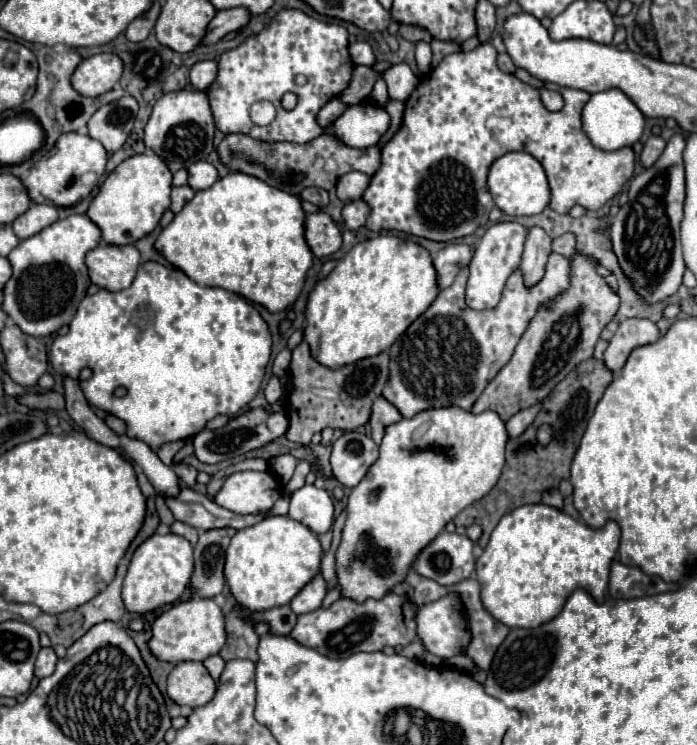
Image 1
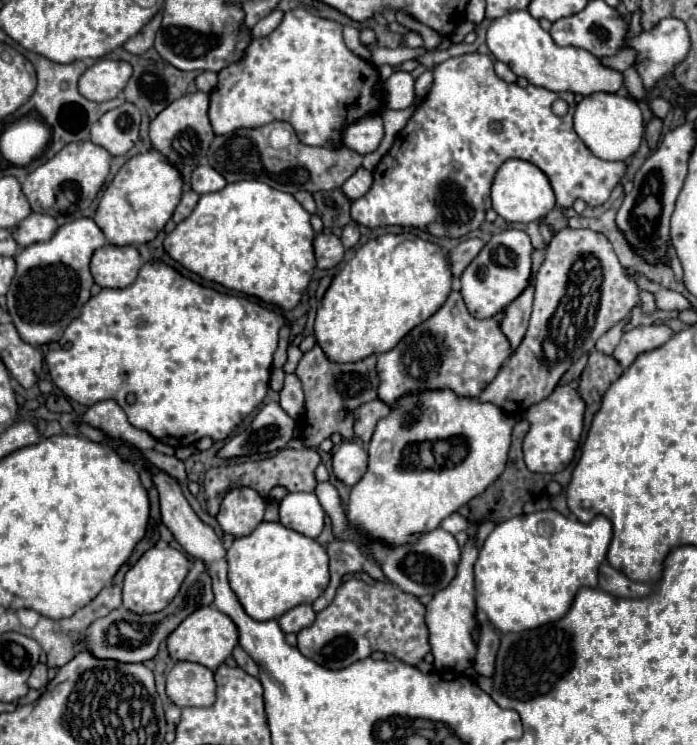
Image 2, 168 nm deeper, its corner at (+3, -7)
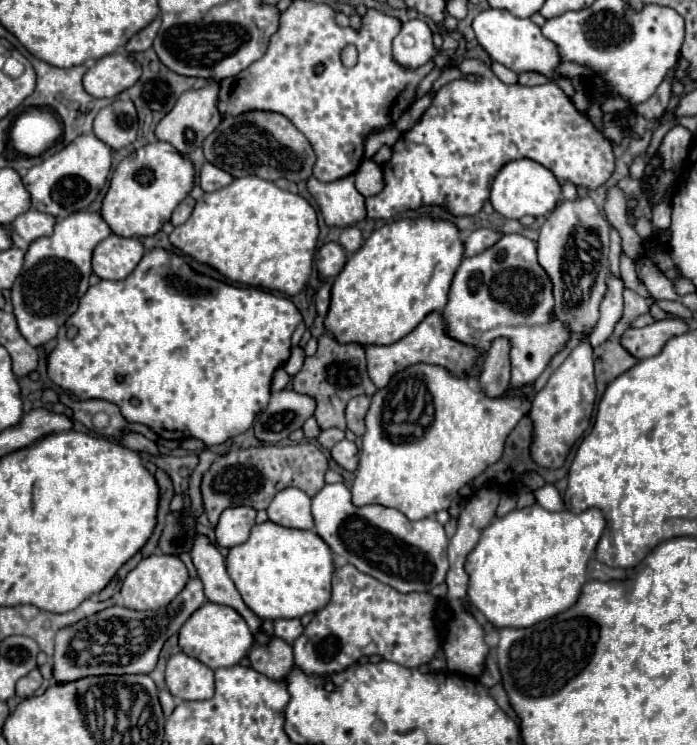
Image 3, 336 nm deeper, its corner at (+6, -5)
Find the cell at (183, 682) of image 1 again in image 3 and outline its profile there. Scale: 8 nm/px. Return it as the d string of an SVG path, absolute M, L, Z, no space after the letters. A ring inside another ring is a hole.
M180 651L166 663L166 687L184 701L210 699L214 695L214 671Z

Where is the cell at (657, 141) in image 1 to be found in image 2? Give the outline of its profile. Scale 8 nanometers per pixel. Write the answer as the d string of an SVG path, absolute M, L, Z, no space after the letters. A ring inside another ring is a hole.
M651 119L647 129L645 129L645 139L647 139L647 145L651 151L655 151L657 143L659 143L659 137L661 137L661 127L663 127L663 121L661 119Z

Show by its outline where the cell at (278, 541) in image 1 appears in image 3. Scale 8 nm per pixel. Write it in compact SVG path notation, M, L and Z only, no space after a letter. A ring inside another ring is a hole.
M272 521L254 525L250 539L230 549L226 569L248 609L260 619L296 619L324 609L330 601L332 549L318 533L308 529L288 529Z

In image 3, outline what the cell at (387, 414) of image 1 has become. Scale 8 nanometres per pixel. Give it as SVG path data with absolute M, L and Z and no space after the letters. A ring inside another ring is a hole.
M358 395L358 397L348 401L346 423L348 423L348 429L352 433L356 433L358 437L364 433L364 415L366 415L368 407L370 407L370 397L368 395Z

